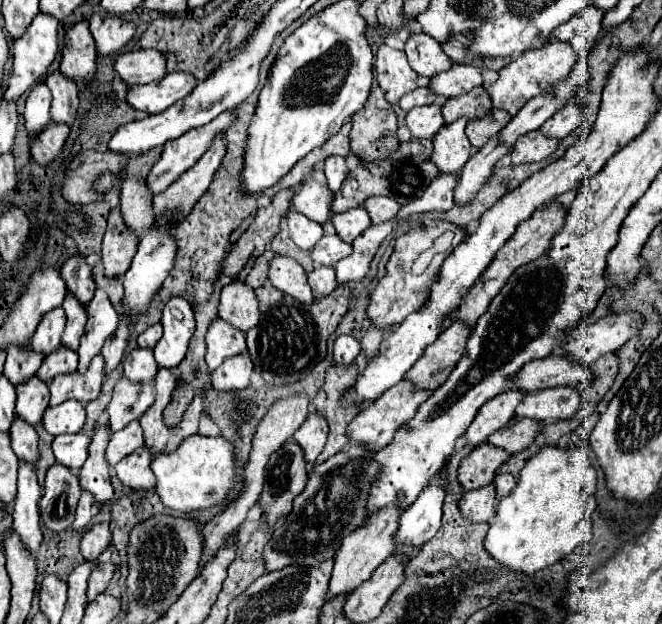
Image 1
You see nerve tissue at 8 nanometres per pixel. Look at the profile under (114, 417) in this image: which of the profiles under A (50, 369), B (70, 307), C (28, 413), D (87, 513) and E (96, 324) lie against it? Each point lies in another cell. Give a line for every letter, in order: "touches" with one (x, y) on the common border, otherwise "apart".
A: apart
B: apart
C: apart
D: apart
E: apart

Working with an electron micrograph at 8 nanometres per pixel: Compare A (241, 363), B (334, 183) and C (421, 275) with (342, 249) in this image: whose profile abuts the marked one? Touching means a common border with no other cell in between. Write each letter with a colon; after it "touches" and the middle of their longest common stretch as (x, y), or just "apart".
A: apart
B: apart
C: apart

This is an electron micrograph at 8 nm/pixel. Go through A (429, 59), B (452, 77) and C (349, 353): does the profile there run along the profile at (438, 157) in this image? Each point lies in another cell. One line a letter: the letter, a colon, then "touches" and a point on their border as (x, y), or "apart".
A: apart
B: apart
C: apart

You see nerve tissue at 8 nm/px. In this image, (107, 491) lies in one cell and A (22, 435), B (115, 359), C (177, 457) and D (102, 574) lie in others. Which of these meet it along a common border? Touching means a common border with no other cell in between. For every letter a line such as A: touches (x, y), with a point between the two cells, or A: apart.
A: apart
B: apart
C: apart
D: apart

